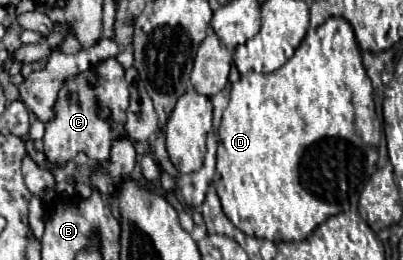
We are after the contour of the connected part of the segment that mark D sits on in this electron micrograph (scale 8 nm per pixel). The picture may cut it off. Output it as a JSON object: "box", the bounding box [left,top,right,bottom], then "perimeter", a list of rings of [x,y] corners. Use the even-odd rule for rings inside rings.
{"box":[215,17,381,243],"perimeter":[[[331,17],[327,19],[321,27],[317,27],[315,31],[309,31],[305,35],[305,39],[301,41],[301,45],[297,47],[295,55],[277,71],[261,75],[261,73],[247,73],[243,75],[237,83],[233,83],[231,87],[231,97],[229,97],[229,105],[223,111],[223,121],[219,127],[219,151],[217,151],[217,177],[215,177],[215,187],[217,187],[217,195],[221,199],[223,211],[225,215],[231,219],[231,223],[235,227],[239,227],[245,235],[257,237],[257,239],[269,239],[273,243],[279,241],[303,241],[307,239],[307,235],[311,235],[311,231],[323,223],[325,219],[329,219],[331,215],[337,213],[347,213],[347,211],[355,211],[357,209],[357,201],[359,195],[363,191],[363,185],[367,183],[367,179],[375,173],[375,161],[377,161],[377,147],[381,141],[381,133],[377,126],[377,115],[375,111],[375,103],[373,103],[373,87],[371,87],[371,79],[367,77],[363,65],[361,65],[361,53],[353,35],[353,27],[341,19],[341,17]],[[359,185],[359,191],[355,193],[355,203],[349,205],[349,193],[353,193],[353,187]]]}

